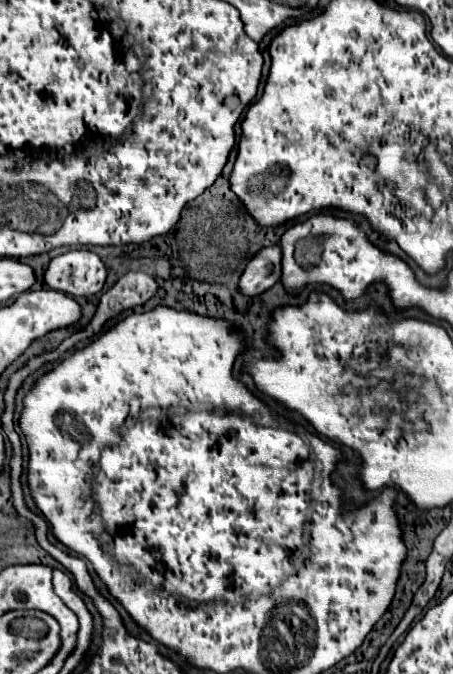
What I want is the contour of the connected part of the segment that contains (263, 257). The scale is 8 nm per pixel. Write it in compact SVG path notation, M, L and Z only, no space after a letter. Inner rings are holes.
M280 244L262 248L246 266L240 288L248 296L256 296L274 286L282 276L282 248Z

